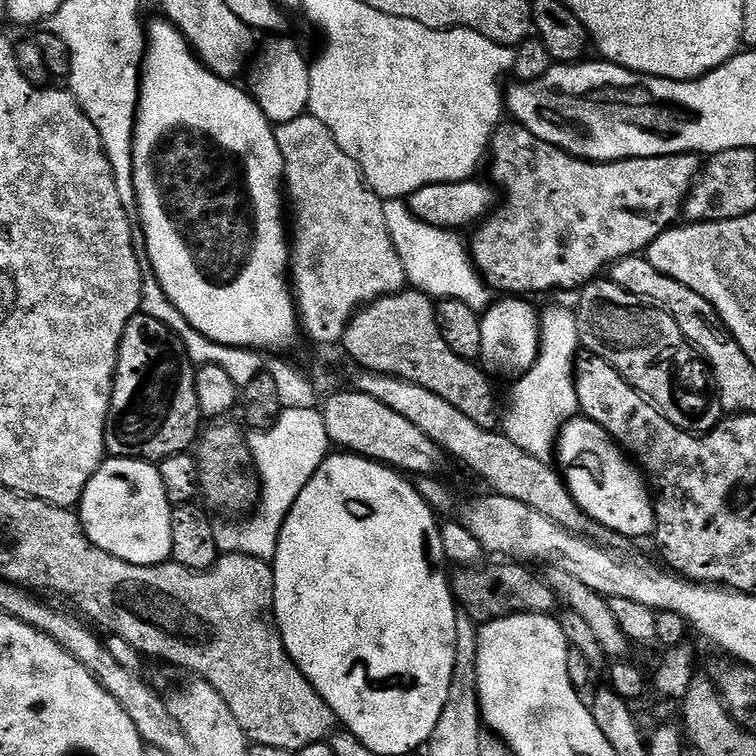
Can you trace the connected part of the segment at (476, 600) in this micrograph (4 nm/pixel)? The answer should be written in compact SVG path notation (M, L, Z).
M492 562L483 566L464 566L457 576L451 577L452 594L457 605L467 610L473 621L487 622L503 616L517 616L523 612L534 612L547 616L555 613L558 597L543 575L535 576L531 567L520 562Z

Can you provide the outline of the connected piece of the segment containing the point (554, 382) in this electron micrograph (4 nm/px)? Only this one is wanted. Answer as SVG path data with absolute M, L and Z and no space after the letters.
M564 308L543 309L540 321L539 356L533 368L520 380L515 381L516 405L513 406L512 413L508 416L508 421L504 425L502 424L502 431L504 435L510 438L510 442L514 442L514 446L518 446L521 450L526 450L526 454L530 454L534 458L551 461L556 450L556 442L560 439L560 429L580 412L574 365L581 348L575 315L571 311L567 312Z

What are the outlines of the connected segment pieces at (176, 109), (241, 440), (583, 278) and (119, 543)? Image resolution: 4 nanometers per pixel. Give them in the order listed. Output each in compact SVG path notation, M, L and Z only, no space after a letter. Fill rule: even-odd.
M159 18L146 28L146 51L140 74L140 101L136 107L136 129L134 130L134 190L136 204L140 207L138 222L144 227L148 247L146 259L152 263L154 274L170 302L198 330L219 344L231 348L288 348L301 335L302 329L296 310L294 293L286 273L290 268L290 236L286 231L286 192L284 186L284 159L278 150L276 130L262 110L243 87L231 79L216 76L192 51L188 39L167 19Z
M228 422L209 423L212 425L209 428L207 425L201 431L194 445L194 455L200 471L200 490L209 509L248 514L260 503L260 475L256 473L256 462L245 429L239 423L224 423Z
M515 122L501 123L496 129L490 164L491 160L490 180L502 193L502 203L471 229L470 255L493 289L506 288L510 294L552 292L555 288L580 290L597 279L604 267L605 271L622 258L643 253L681 219L688 192L702 167L701 157L696 154L611 160L601 164L597 160L583 160L550 142L542 142L542 138Z
M105 459L90 478L78 505L84 532L106 554L122 558L134 566L154 566L172 560L170 518L173 505L166 498L160 469L147 460Z

